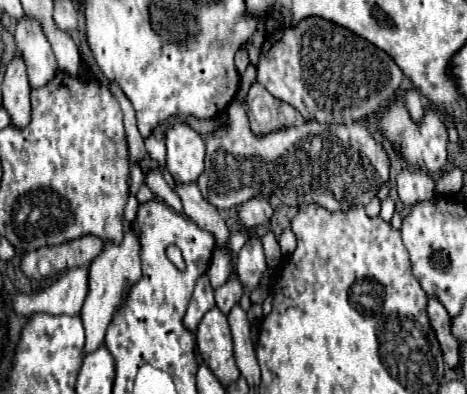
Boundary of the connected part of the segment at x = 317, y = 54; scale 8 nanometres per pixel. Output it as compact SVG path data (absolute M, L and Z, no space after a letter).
M320 17L302 19L296 27L284 27L278 31L278 37L268 39L262 45L260 65L256 73L256 81L262 83L276 99L296 107L306 121L320 123L354 123L366 119L370 113L378 111L388 99L392 99L402 79L404 75L400 67L384 51L354 35L352 31Z

